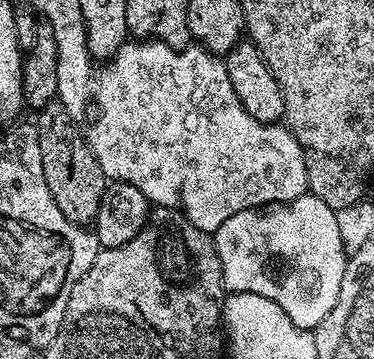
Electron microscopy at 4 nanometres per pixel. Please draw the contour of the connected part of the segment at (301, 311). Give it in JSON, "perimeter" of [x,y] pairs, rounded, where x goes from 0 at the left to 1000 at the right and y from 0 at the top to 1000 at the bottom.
{"perimeter":[[[834,540],[807,543],[778,565],[725,565],[709,577],[682,577],[644,588],[567,655],[572,688],[588,716],[594,741],[594,788],[607,813],[660,811],[695,827],[717,827],[781,891],[794,911],[848,916],[888,872],[898,827],[909,827],[909,783],[920,783],[928,705],[909,671],[909,638],[898,627],[893,588],[866,560]]]}

